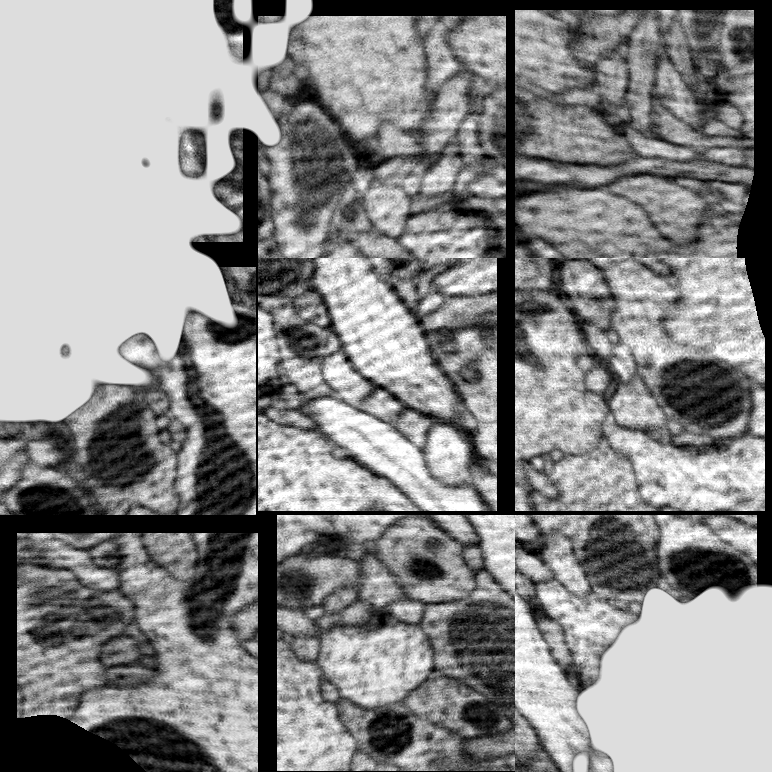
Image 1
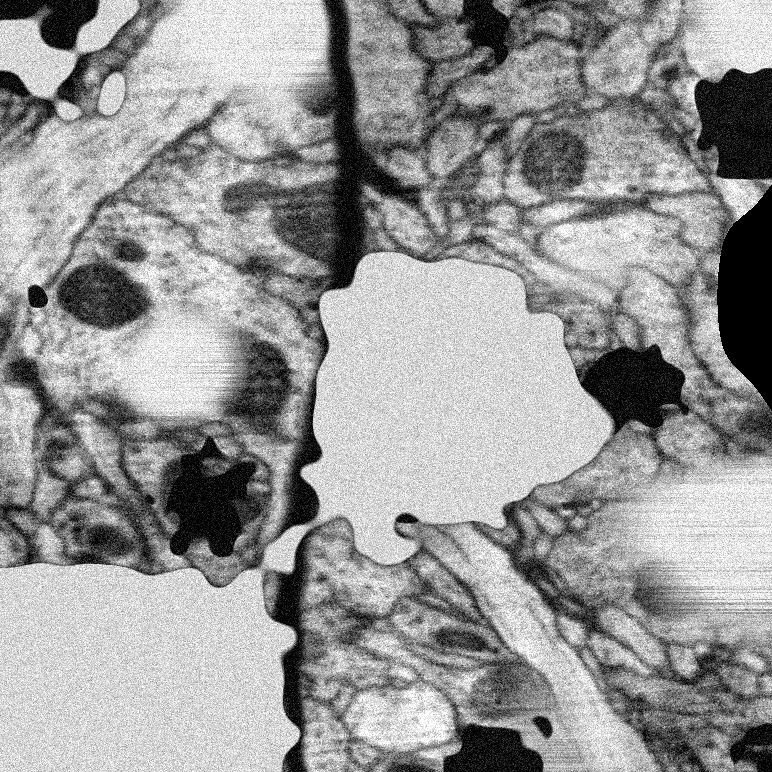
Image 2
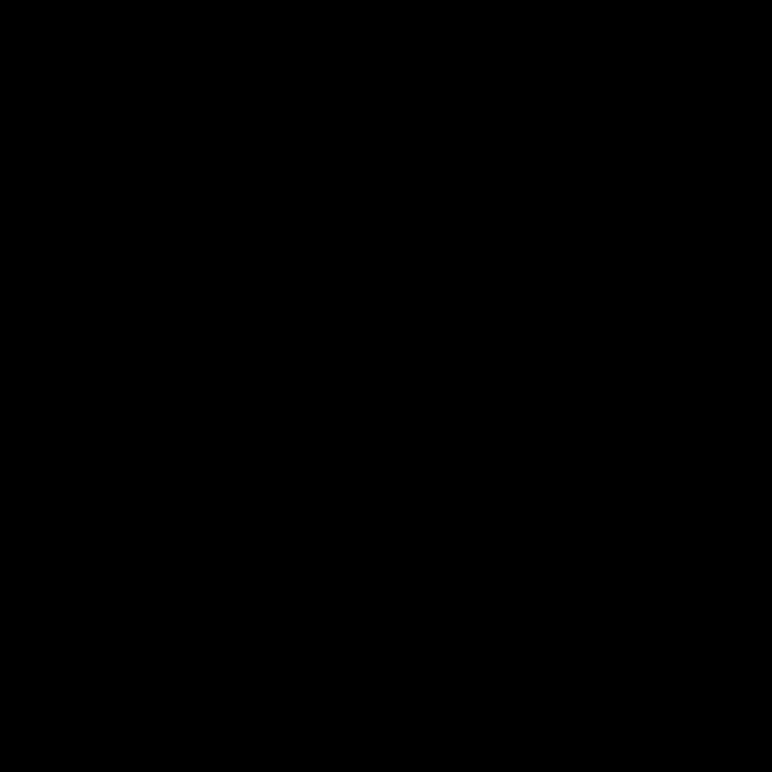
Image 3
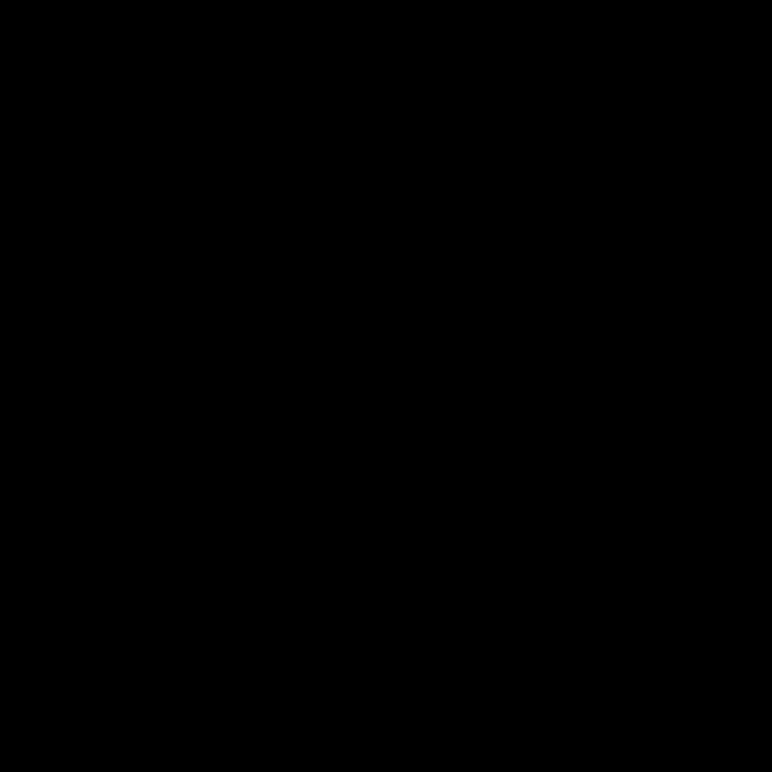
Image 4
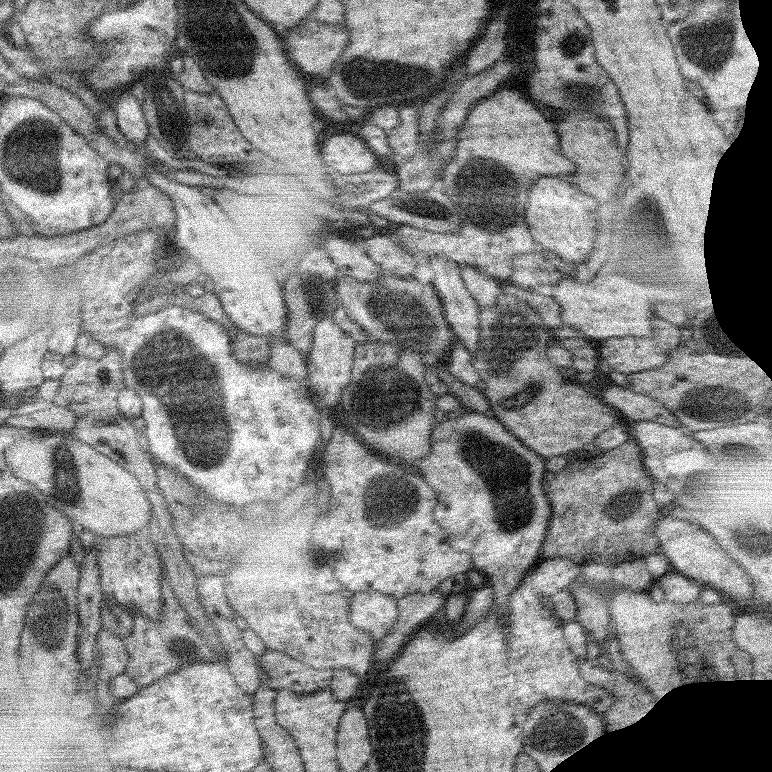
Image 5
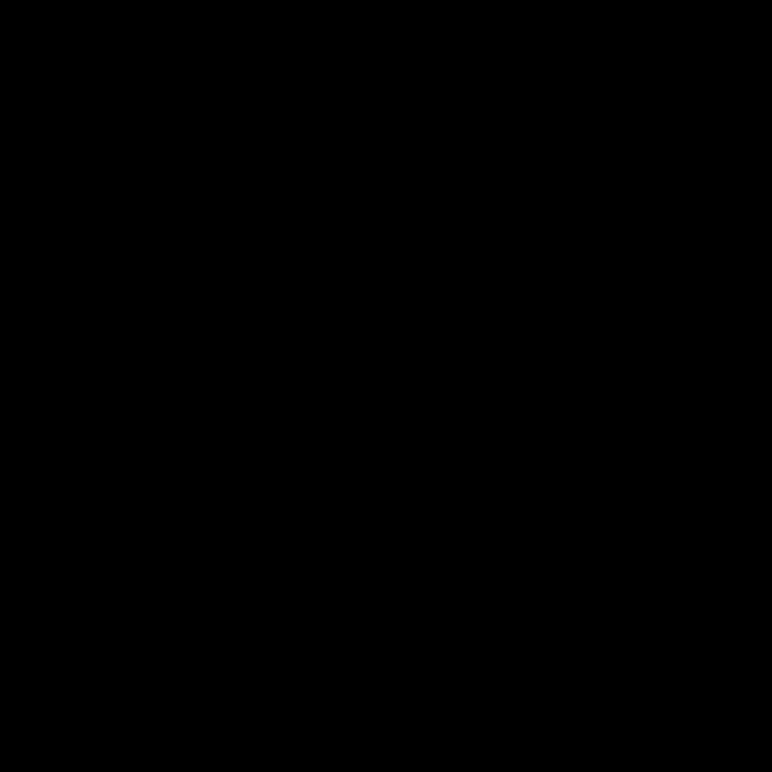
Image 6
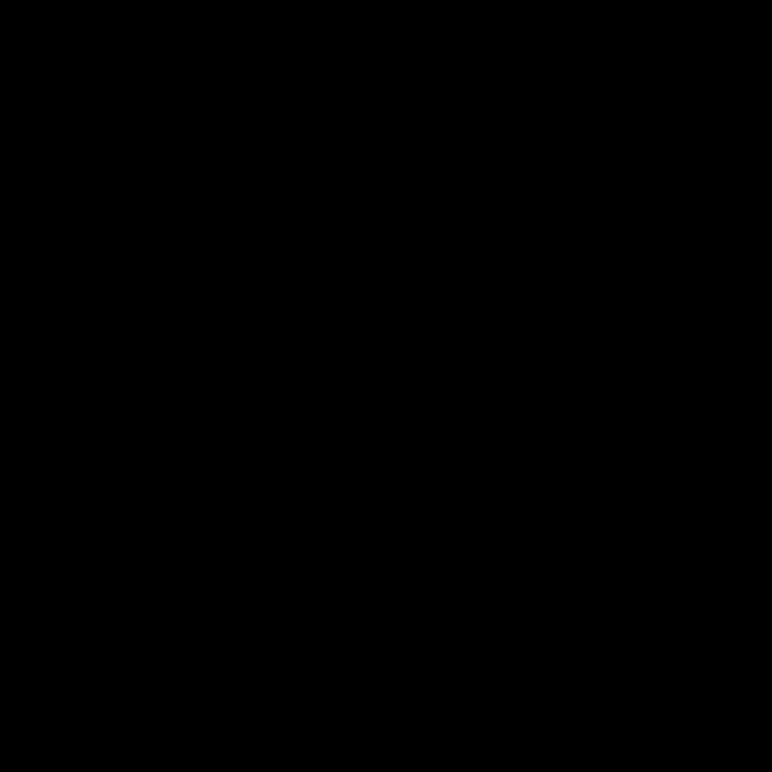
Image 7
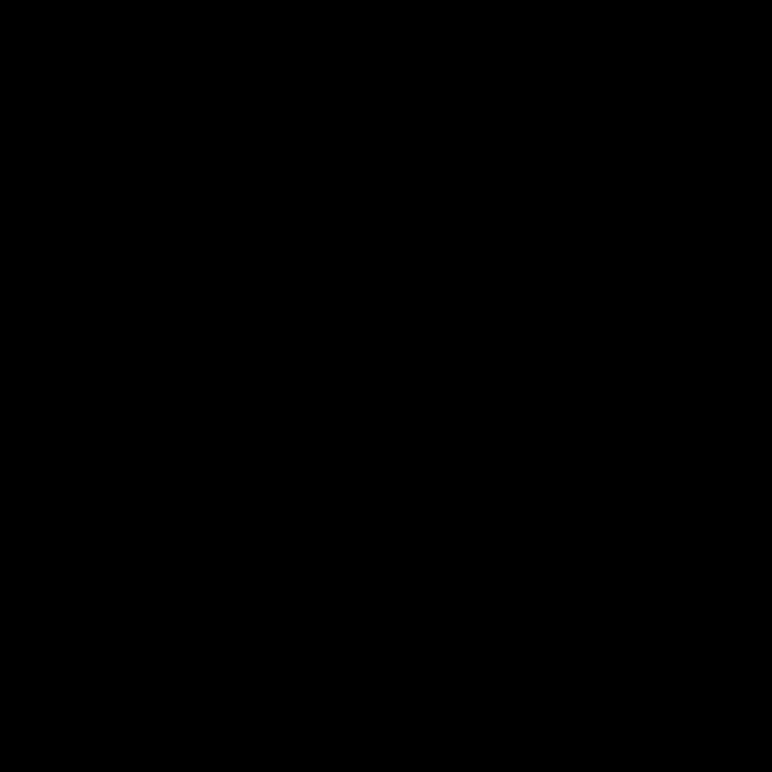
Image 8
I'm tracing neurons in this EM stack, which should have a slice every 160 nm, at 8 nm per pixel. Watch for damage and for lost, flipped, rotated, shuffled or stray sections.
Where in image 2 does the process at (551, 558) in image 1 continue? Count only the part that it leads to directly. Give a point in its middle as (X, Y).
(613, 619)

